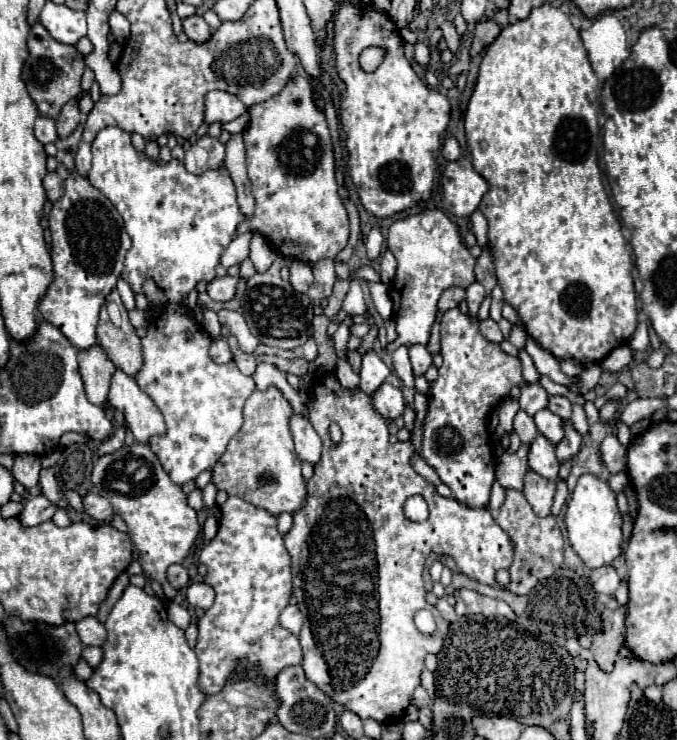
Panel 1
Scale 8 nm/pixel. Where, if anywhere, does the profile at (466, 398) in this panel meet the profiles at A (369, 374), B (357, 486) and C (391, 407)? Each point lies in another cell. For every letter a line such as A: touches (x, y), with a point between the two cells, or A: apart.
A: apart
B: touches (468, 504)
C: apart

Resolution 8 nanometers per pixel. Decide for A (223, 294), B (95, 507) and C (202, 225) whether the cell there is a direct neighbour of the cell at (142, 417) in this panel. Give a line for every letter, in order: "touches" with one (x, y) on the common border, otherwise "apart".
A: apart
B: apart
C: touches (157, 408)

